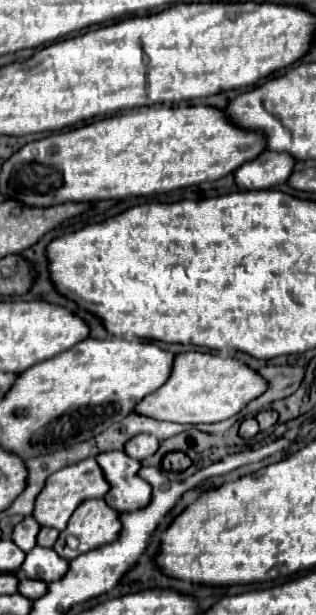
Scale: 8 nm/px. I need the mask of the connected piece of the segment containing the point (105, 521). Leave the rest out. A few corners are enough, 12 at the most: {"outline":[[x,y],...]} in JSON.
{"outline":[[103,500],[73,512],[53,550],[65,560],[115,542],[119,514]]}

